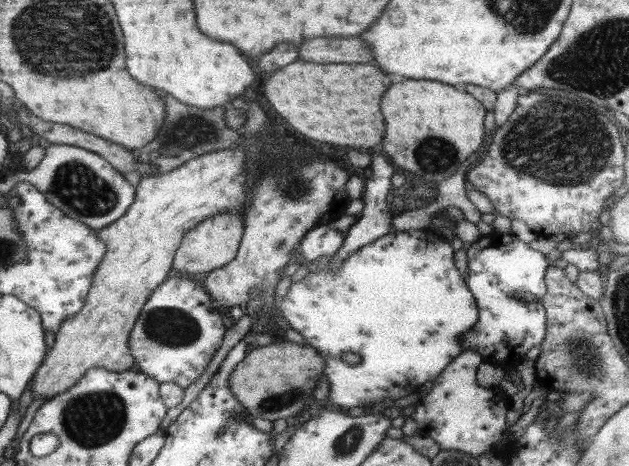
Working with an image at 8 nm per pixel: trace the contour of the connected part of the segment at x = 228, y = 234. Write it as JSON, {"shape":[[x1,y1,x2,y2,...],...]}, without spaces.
{"shape":[[222,212,203,219,196,227,190,228,183,235,174,256,174,269,192,275,224,267,236,257,243,238,244,226,240,213]]}

